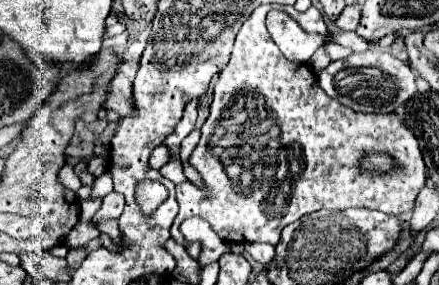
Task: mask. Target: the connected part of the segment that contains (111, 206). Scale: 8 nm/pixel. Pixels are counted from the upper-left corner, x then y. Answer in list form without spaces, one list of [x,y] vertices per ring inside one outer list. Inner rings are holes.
[[[112,191],[103,198],[103,204],[92,217],[92,223],[100,221],[100,219],[118,219],[122,215],[122,209],[124,209],[124,195]]]

